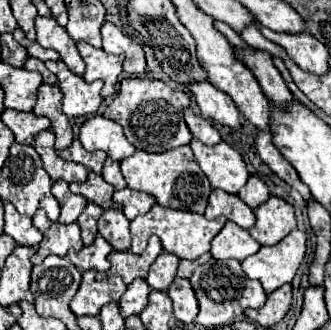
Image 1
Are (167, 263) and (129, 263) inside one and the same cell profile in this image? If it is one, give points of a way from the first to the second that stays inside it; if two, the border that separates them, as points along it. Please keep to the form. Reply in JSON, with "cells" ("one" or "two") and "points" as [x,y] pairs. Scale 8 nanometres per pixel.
{"cells":"two","points":[[146,279],[150,266],[152,266],[154,260],[156,260],[156,258],[163,251]]}

